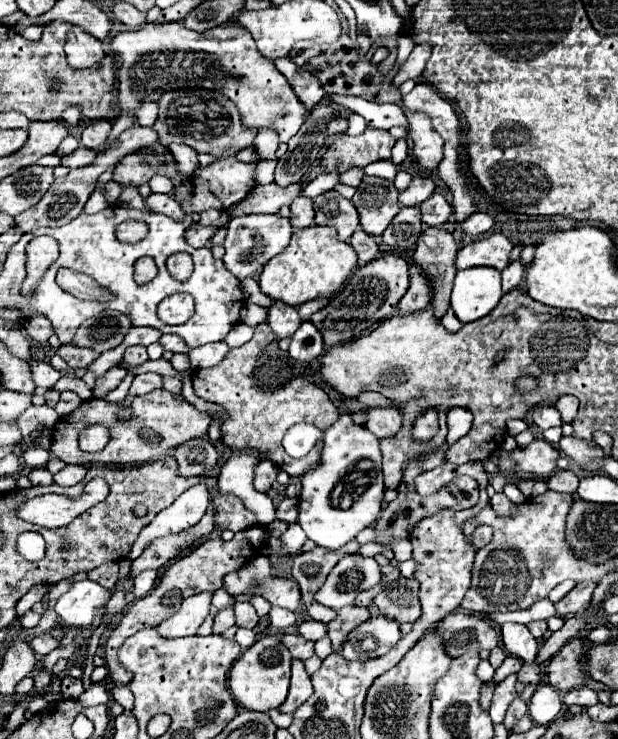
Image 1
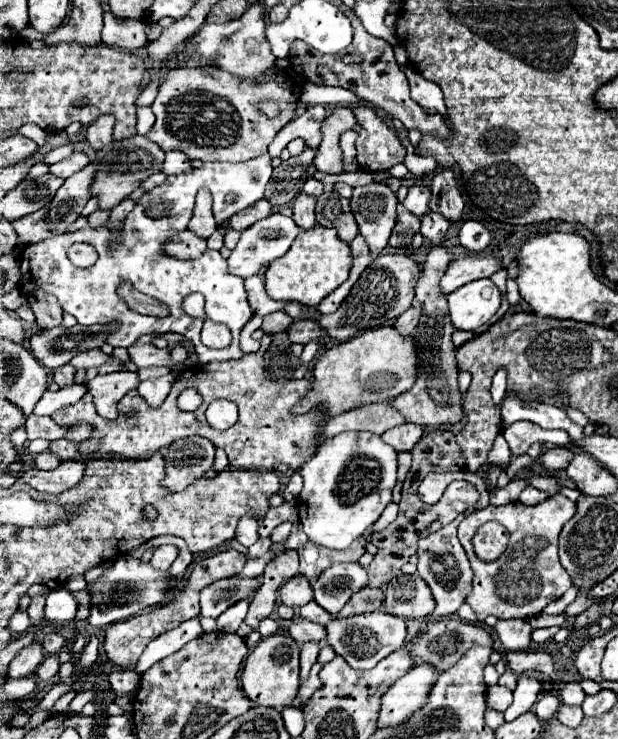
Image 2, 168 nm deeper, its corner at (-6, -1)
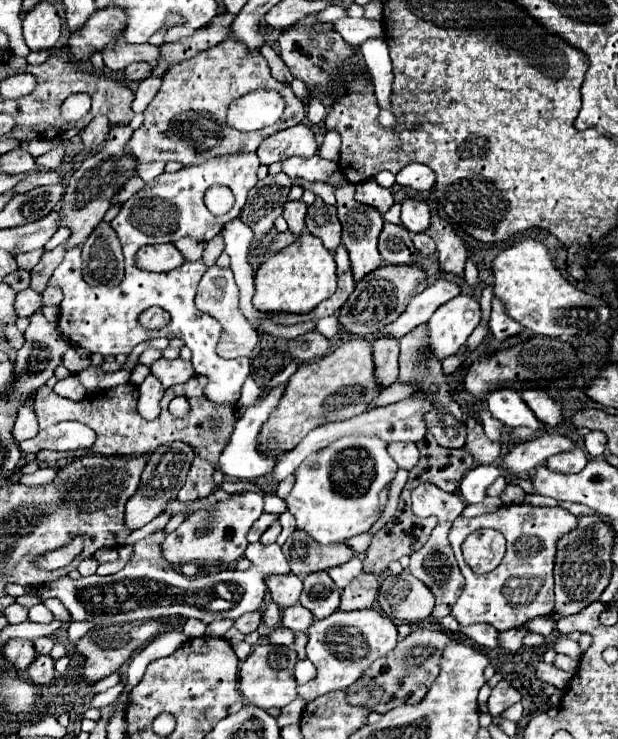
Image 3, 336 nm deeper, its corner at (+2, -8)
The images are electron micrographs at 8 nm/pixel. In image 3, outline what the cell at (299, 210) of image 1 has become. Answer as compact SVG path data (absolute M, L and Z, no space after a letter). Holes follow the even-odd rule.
M296 200L296 202L286 202L284 206L284 218L288 222L288 228L294 236L300 236L302 230L304 230L304 216L306 216L306 204L302 200Z

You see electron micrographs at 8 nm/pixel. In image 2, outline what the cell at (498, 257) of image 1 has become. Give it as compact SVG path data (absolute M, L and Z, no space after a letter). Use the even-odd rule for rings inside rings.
M464 257L458 261L452 261L440 281L442 295L450 295L458 287L490 277L494 271L500 269L500 261L496 257Z

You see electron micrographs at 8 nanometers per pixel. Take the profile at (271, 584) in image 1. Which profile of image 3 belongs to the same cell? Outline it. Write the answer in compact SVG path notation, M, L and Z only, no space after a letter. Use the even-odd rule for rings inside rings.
M286 574L286 576L270 576L266 582L272 600L280 606L280 608L288 608L298 604L300 594L302 594L302 580L294 574Z

